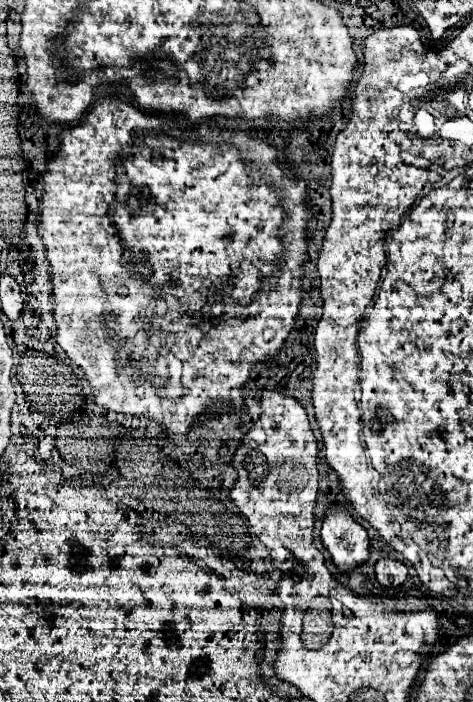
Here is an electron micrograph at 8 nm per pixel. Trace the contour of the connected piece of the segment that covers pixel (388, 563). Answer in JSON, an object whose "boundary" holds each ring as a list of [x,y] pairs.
{"boundary":[[[384,557],[376,563],[376,581],[382,587],[400,587],[404,585],[406,577],[408,577],[408,567],[400,561]]]}

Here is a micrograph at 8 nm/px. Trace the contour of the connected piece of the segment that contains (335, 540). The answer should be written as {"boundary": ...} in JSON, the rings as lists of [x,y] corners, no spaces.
{"boundary":[[[328,509],[322,525],[322,543],[330,551],[332,561],[342,575],[350,575],[370,557],[370,539],[366,529],[344,509]]]}

